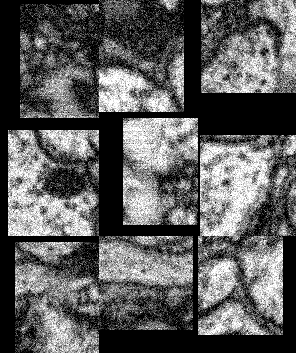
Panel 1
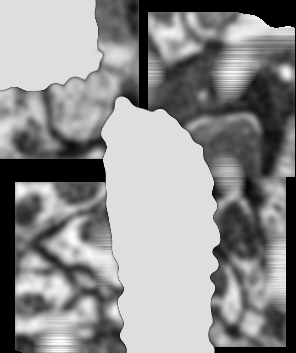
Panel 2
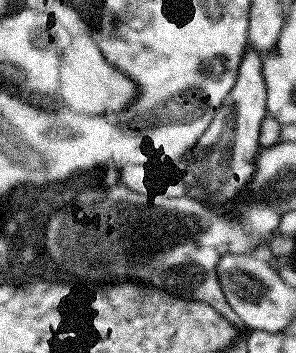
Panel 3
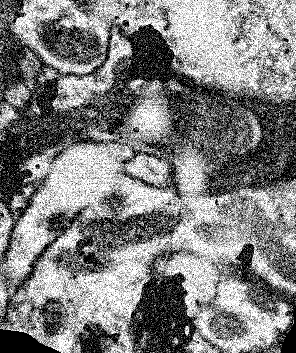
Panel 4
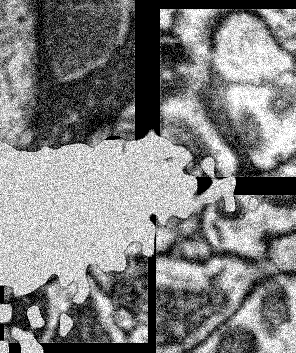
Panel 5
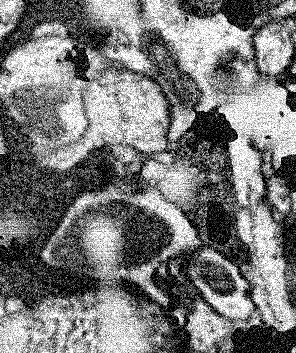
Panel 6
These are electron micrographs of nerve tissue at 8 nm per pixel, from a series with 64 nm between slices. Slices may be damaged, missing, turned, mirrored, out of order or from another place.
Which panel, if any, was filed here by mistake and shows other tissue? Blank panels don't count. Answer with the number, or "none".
1

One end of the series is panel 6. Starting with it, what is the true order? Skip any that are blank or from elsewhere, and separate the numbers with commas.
6, 2, 5, 3, 4

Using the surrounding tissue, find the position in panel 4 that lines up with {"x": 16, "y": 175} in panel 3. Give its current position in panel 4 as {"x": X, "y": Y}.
{"x": 269, "y": 204}

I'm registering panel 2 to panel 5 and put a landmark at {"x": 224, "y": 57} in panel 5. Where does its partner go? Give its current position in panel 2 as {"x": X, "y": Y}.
{"x": 103, "y": 88}

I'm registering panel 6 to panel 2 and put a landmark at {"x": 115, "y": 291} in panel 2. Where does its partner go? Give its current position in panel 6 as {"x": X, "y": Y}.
{"x": 263, "y": 166}

